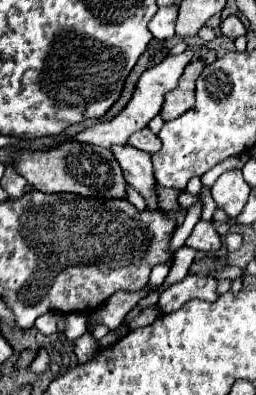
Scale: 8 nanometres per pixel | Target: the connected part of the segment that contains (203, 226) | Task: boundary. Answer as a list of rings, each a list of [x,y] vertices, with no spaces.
[[[200,220],[194,226],[192,234],[186,240],[186,246],[194,248],[194,250],[202,250],[202,252],[218,250],[220,244],[222,244],[222,240],[220,240],[220,234],[216,232],[214,224],[212,222],[204,222],[204,220]]]

